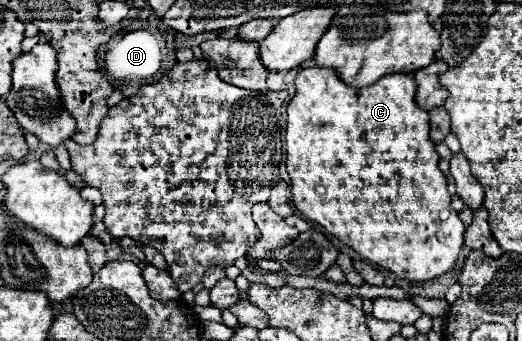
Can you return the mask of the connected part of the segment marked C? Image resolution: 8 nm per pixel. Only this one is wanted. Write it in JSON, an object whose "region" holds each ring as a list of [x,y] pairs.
{"region":[[[313,66],[313,68],[299,70],[299,74],[295,78],[295,86],[297,86],[297,92],[291,98],[291,102],[287,104],[287,132],[285,132],[285,142],[287,142],[285,166],[287,166],[289,178],[291,178],[291,200],[293,200],[295,208],[307,220],[321,224],[329,234],[339,238],[345,246],[353,248],[357,254],[361,254],[369,262],[373,262],[385,270],[391,270],[395,276],[399,276],[403,280],[425,282],[425,280],[433,280],[433,278],[447,274],[455,266],[459,252],[463,248],[465,226],[457,218],[457,212],[451,208],[451,194],[447,192],[447,180],[437,166],[439,156],[435,152],[433,142],[429,140],[429,114],[425,110],[417,108],[417,102],[415,102],[415,90],[417,90],[415,80],[409,74],[387,74],[381,80],[377,80],[373,86],[351,88],[351,86],[343,84],[335,76],[333,70]]]}

